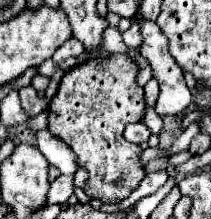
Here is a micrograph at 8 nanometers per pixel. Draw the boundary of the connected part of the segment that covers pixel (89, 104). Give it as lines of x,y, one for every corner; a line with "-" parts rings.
124,54
90,58
64,74
58,92
50,102
48,130
74,150
78,166
88,168
90,178
84,192
104,202
126,198
144,178
144,168
138,162
142,148
122,136
126,124
140,122
146,108
144,90
136,82
136,76
138,66

